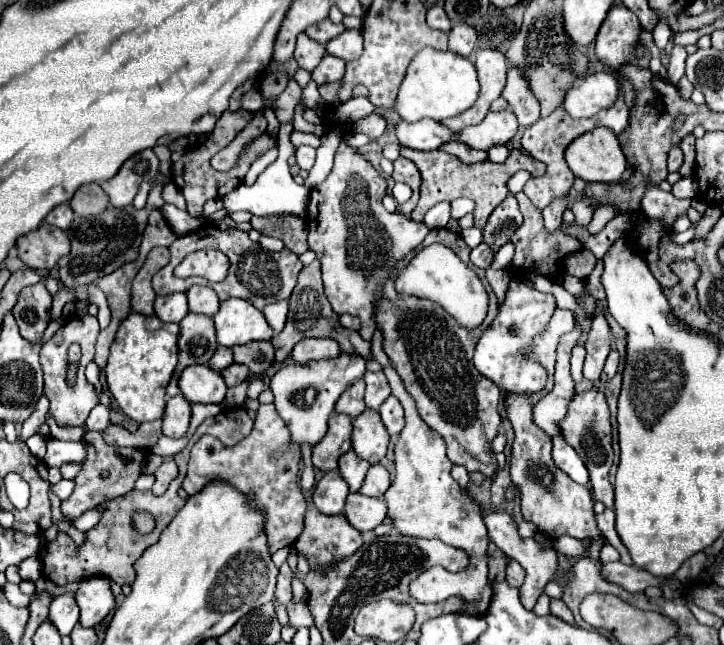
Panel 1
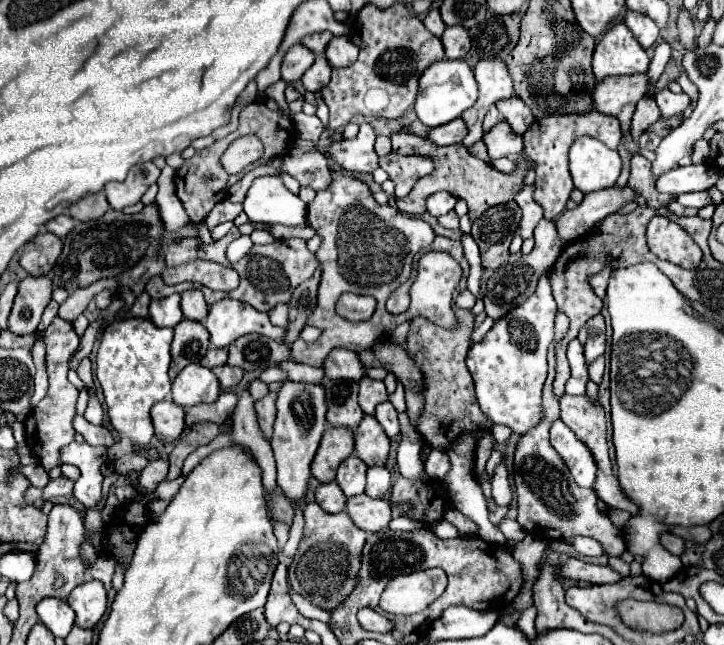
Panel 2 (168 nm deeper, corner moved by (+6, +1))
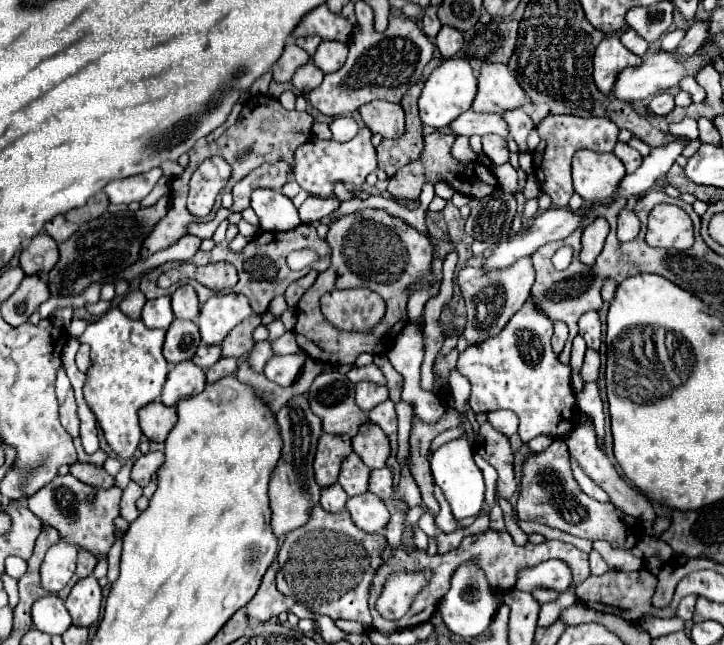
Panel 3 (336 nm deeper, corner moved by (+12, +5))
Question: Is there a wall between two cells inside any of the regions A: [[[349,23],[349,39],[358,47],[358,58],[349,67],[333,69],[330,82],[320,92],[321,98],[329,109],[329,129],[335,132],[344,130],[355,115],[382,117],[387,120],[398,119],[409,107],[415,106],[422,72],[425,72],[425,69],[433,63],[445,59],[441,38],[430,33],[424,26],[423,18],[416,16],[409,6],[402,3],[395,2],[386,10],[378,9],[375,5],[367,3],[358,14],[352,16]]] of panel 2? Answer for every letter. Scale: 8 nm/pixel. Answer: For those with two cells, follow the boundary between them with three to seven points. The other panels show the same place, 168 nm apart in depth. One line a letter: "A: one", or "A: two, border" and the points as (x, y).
A: one

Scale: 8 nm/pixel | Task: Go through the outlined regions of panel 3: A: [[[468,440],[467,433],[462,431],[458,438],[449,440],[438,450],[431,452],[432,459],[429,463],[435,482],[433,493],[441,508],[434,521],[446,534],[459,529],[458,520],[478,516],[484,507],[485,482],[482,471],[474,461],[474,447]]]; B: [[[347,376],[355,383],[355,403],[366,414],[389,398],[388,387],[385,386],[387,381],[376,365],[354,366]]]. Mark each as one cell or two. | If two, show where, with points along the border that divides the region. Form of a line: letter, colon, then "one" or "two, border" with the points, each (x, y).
A: two, border (435, 482), (448, 503), (451, 514), (457, 520)
B: two, border (355, 384), (360, 380), (368, 380), (384, 386)

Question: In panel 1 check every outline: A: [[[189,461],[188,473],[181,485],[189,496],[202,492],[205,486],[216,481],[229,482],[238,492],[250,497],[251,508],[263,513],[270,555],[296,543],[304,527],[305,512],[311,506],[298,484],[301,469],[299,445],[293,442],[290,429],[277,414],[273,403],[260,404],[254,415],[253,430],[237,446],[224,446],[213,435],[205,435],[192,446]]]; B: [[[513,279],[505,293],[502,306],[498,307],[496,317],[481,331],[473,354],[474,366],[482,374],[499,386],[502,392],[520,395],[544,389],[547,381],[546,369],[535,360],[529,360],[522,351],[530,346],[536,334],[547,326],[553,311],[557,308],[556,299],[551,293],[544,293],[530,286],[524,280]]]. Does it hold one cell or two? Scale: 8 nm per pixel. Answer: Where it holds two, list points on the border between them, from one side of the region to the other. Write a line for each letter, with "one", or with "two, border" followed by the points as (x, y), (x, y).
A: one
B: one

